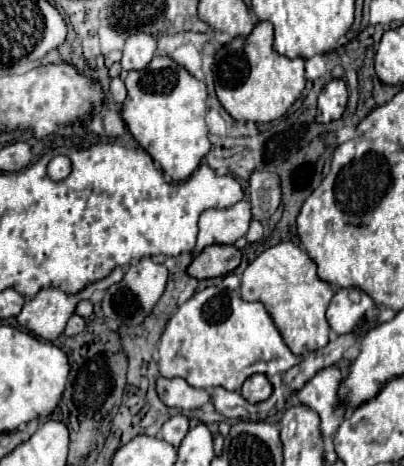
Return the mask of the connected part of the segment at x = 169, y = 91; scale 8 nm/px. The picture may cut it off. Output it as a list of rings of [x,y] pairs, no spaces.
[[[155,56],[143,72],[129,72],[125,86],[127,98],[121,108],[121,118],[127,130],[173,182],[187,180],[211,148],[207,114],[215,108],[209,106],[207,85],[189,76],[169,56]]]

